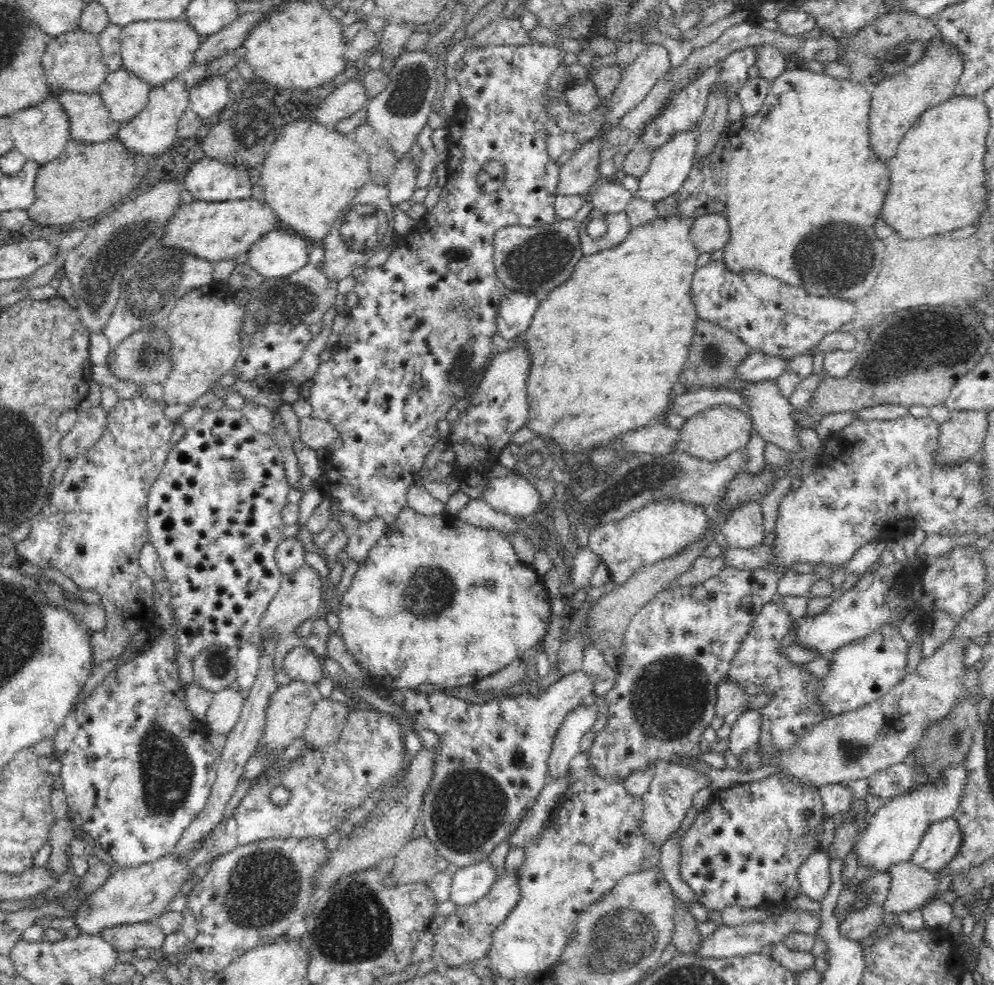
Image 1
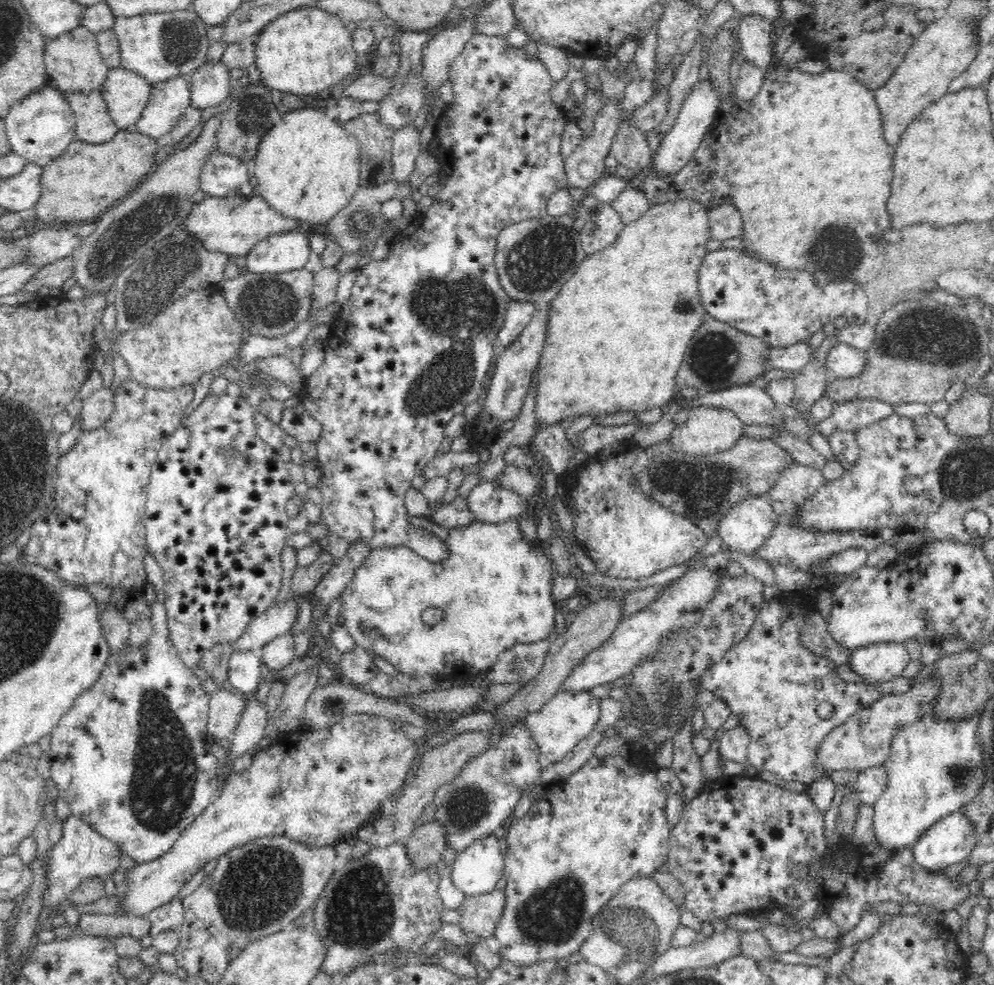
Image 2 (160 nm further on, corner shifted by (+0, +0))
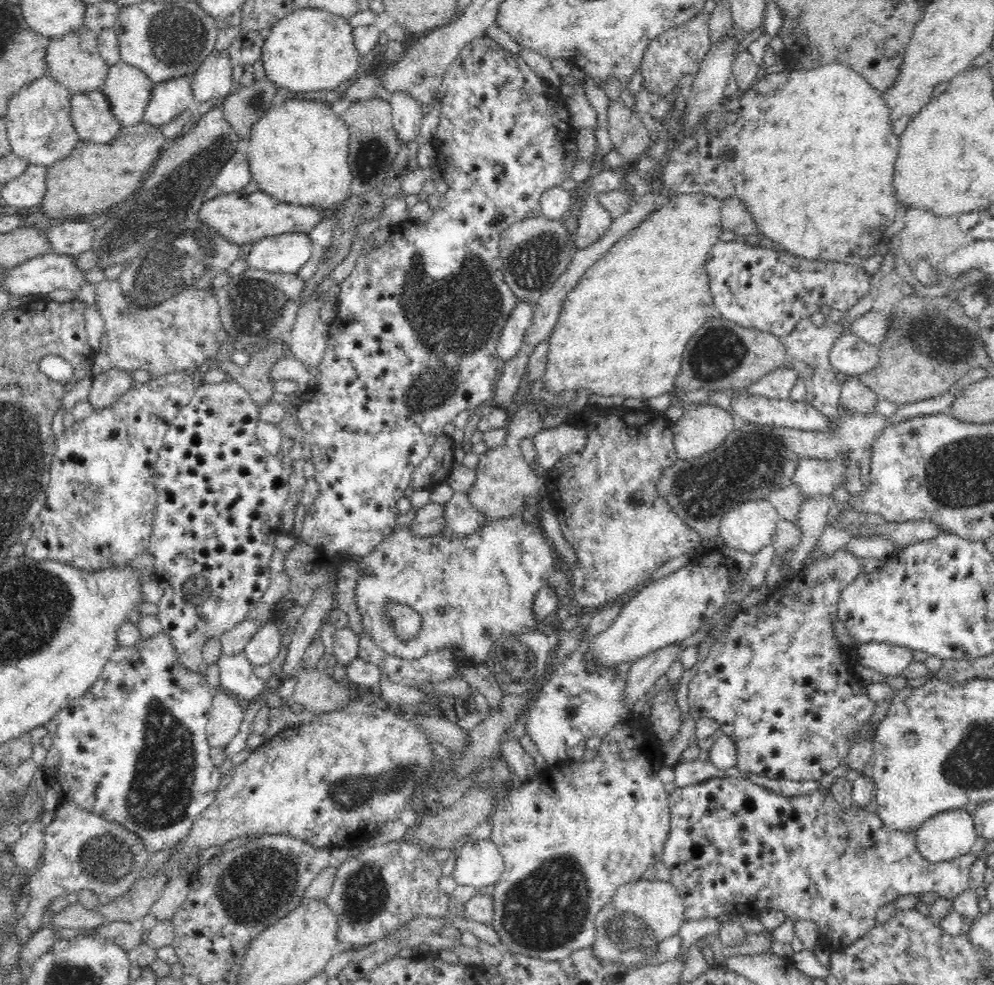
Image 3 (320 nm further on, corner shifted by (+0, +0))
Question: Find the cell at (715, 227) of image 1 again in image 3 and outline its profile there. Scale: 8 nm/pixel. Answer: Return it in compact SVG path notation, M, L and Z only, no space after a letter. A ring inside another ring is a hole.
M738 196L723 201L723 208L720 210L722 230L730 230L741 237L758 233L758 225L750 216L750 211L738 199Z

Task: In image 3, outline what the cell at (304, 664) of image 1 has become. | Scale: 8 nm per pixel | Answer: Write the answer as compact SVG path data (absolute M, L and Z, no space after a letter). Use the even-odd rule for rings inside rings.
M270 621L257 630L244 647L243 653L253 665L269 664L278 656L281 635L277 626Z

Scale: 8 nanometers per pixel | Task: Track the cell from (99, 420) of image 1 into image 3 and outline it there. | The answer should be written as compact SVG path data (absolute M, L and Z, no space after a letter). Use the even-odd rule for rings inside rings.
M116 367L94 376L88 398L92 408L103 409L112 406L130 390L133 382L130 372Z

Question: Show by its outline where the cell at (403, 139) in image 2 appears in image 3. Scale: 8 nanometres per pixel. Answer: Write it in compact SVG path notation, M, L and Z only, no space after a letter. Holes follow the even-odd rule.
M394 92L389 104L392 107L393 126L400 138L400 144L415 141L426 115L422 106L408 92Z

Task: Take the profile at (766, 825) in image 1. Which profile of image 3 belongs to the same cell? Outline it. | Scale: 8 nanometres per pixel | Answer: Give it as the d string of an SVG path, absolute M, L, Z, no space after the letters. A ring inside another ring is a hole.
M744 776L736 777L712 777L698 784L687 787L670 787L669 803L671 820L668 836L664 843L663 857L661 860L670 869L671 883L678 889L678 894L684 899L684 918L689 920L700 920L707 918L718 918L721 914L746 914L750 918L759 918L760 914L772 908L781 910L786 918L796 921L811 920L816 923L819 930L818 944L829 952L838 951L854 941L862 938L870 929L877 925L876 916L878 909L904 895L922 896L925 892L937 892L939 897L953 900L968 888L970 867L977 859L972 853L953 858L949 861L935 863L920 854L916 847L916 831L898 831L890 829L882 823L877 812L869 812L866 807L850 807L844 809L834 799L831 791L816 791L798 796L784 796L772 792L766 787L754 784Z

